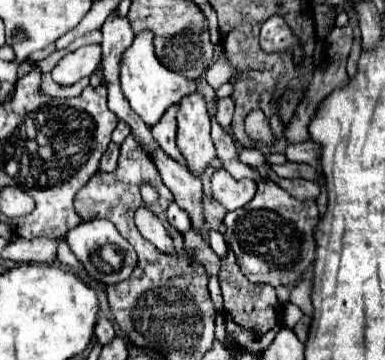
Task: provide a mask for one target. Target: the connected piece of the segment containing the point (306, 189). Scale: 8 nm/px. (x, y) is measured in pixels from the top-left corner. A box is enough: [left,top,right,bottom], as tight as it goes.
[267,168,321,200]

